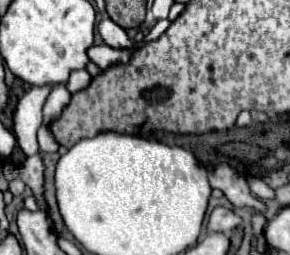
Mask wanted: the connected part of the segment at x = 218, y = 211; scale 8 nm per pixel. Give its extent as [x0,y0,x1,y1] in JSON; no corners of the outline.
[207,207,241,235]

